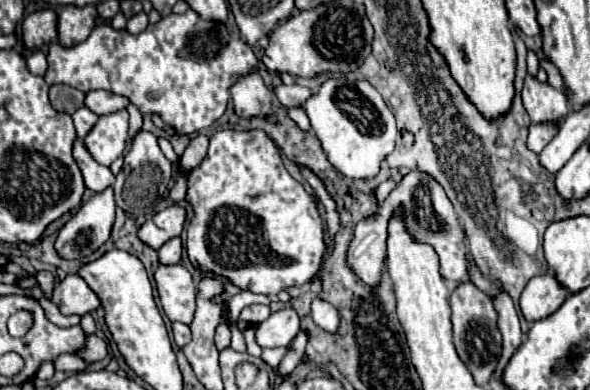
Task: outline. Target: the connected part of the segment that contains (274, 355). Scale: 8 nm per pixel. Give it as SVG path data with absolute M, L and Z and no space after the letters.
M276 347L276 349L264 349L264 353L262 353L262 359L272 367L272 369L276 369L278 367L278 363L282 361L282 357L286 355L290 351L290 347Z

